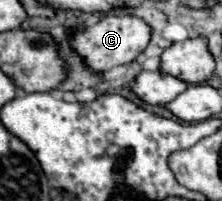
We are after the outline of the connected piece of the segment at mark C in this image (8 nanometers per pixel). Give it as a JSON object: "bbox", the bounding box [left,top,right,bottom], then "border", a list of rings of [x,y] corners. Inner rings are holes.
{"bbox":[73,16,151,74],"border":[[[105,16],[95,26],[89,26],[85,32],[79,32],[73,40],[73,48],[87,60],[91,70],[105,74],[117,64],[127,64],[135,60],[151,40],[151,26],[137,16]]]}

